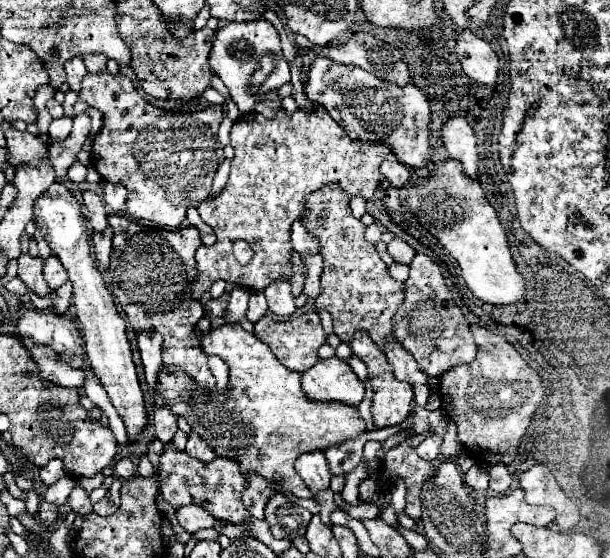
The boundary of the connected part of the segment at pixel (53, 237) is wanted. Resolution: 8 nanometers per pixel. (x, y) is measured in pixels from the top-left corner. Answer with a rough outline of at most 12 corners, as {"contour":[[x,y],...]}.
{"contour":[[55,181],[35,220],[73,282],[85,352],[129,440],[147,426],[125,322],[81,204]]}

